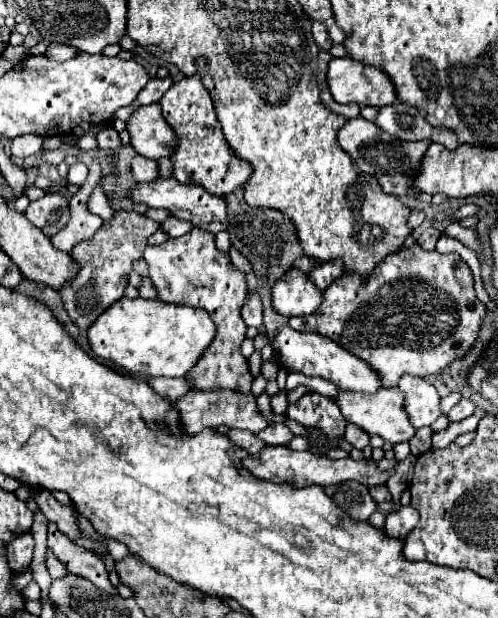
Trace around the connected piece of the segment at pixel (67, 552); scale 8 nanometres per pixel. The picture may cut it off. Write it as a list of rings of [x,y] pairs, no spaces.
[[[48,524],[48,548],[54,552],[54,556],[64,564],[64,568],[70,574],[88,578],[98,590],[106,594],[118,594],[116,588],[108,580],[108,572],[104,568],[104,562],[94,552],[74,546],[68,536],[64,536],[56,524]]]

